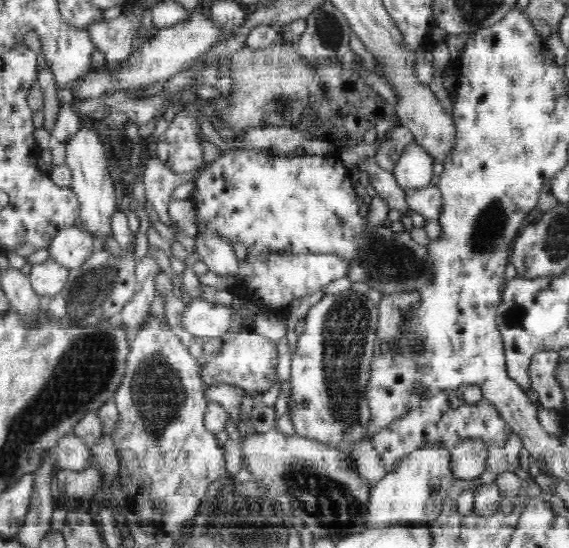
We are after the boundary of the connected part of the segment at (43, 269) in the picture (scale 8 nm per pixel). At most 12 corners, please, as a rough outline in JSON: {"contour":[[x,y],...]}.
{"contour":[[53,259],[36,264],[29,280],[39,297],[54,297],[70,270]]}

